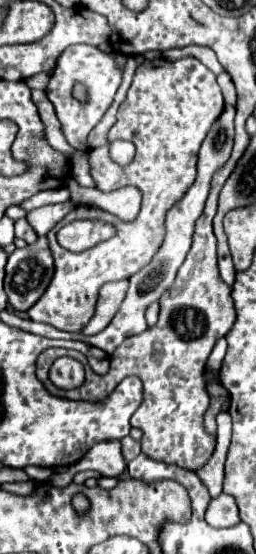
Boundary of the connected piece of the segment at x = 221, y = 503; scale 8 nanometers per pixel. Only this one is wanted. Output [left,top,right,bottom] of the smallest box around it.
[206,493,240,527]

